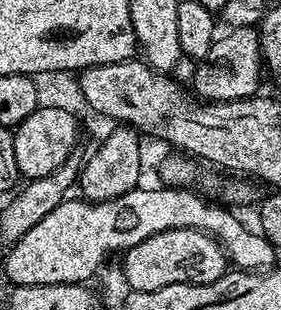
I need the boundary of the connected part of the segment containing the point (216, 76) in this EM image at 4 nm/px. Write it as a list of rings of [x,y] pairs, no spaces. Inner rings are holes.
[[[232,27],[216,38],[213,49],[198,64],[193,91],[200,100],[224,103],[234,99],[250,99],[259,87],[259,78],[265,75],[263,50],[255,27]]]

